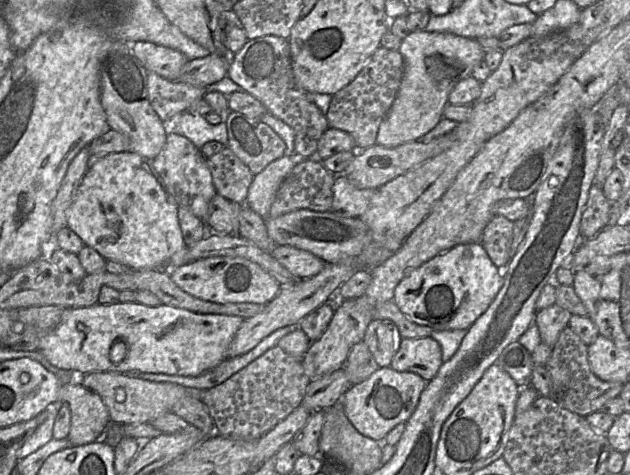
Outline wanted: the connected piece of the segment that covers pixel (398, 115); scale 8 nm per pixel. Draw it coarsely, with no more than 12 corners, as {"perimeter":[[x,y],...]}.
{"perimeter":[[409,32],[377,145],[415,142],[486,53],[475,39]]}

